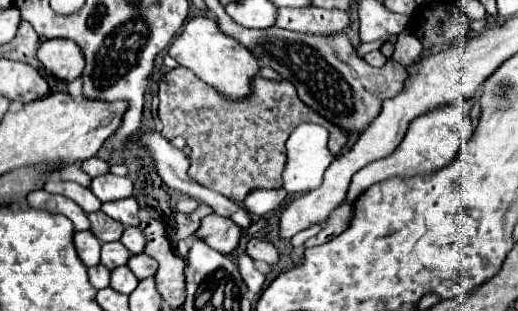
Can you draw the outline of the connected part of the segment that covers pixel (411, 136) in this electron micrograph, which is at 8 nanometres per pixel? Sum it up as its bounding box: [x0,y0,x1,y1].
[348,98,474,204]

